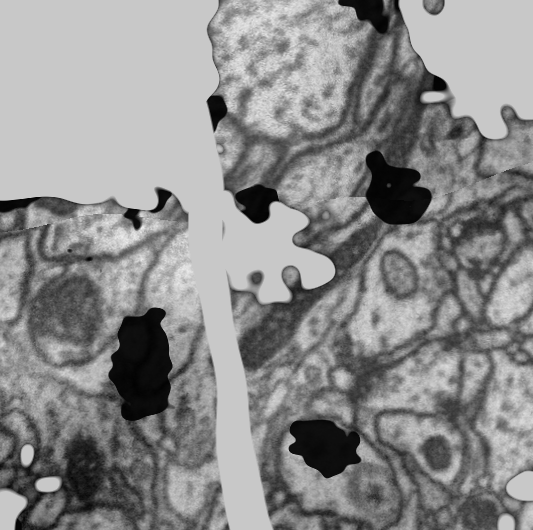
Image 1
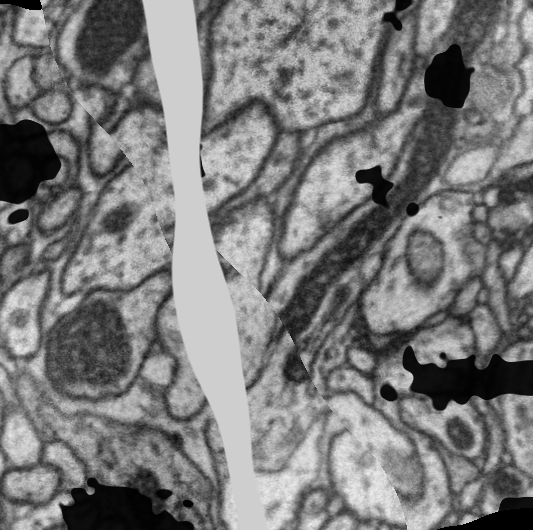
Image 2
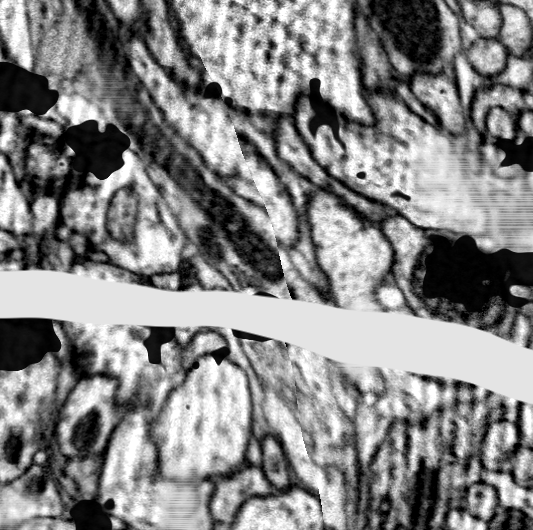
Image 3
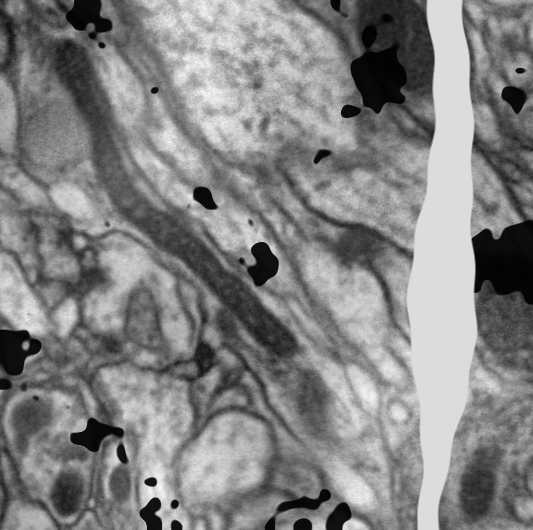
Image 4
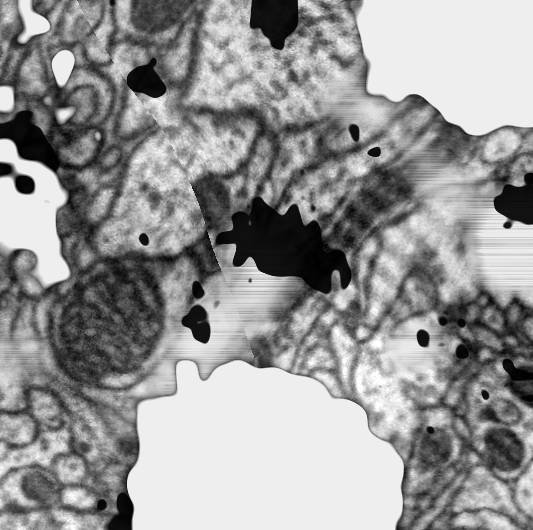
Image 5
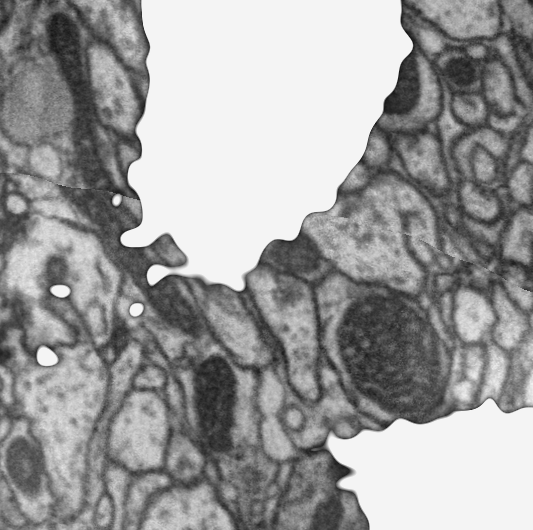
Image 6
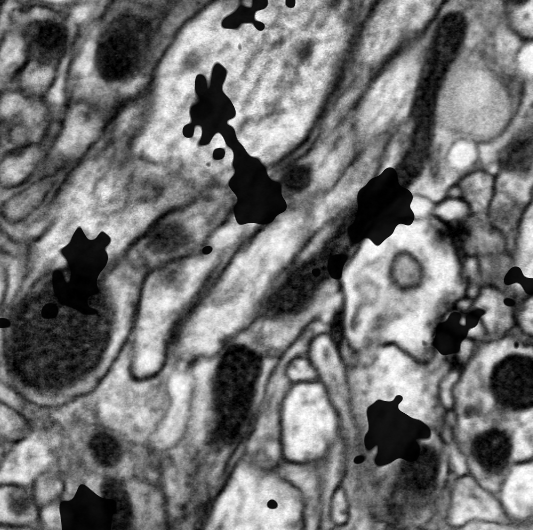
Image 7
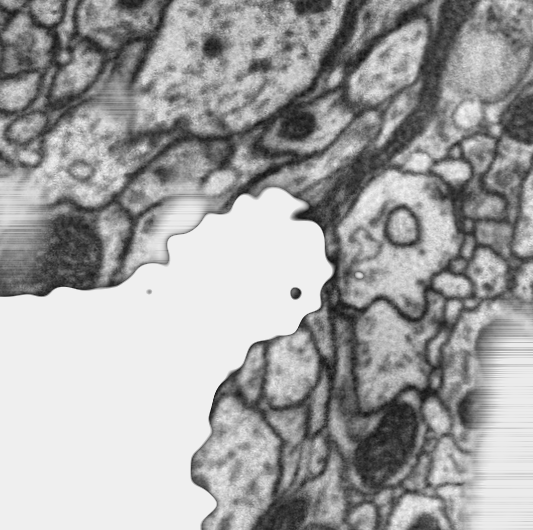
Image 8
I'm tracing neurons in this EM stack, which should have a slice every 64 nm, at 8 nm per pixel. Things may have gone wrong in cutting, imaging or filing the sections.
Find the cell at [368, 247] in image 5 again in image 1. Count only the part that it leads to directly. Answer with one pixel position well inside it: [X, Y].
[383, 323]

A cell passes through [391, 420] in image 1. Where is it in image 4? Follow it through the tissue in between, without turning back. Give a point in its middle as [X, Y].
[117, 482]

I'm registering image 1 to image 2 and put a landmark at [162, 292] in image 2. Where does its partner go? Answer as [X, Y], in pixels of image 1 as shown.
[141, 267]

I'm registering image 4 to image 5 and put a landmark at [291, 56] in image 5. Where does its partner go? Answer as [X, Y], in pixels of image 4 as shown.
[262, 110]

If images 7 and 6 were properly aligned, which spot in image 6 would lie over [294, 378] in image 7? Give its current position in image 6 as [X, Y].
[158, 386]

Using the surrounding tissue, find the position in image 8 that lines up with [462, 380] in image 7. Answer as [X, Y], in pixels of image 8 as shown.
[449, 340]

